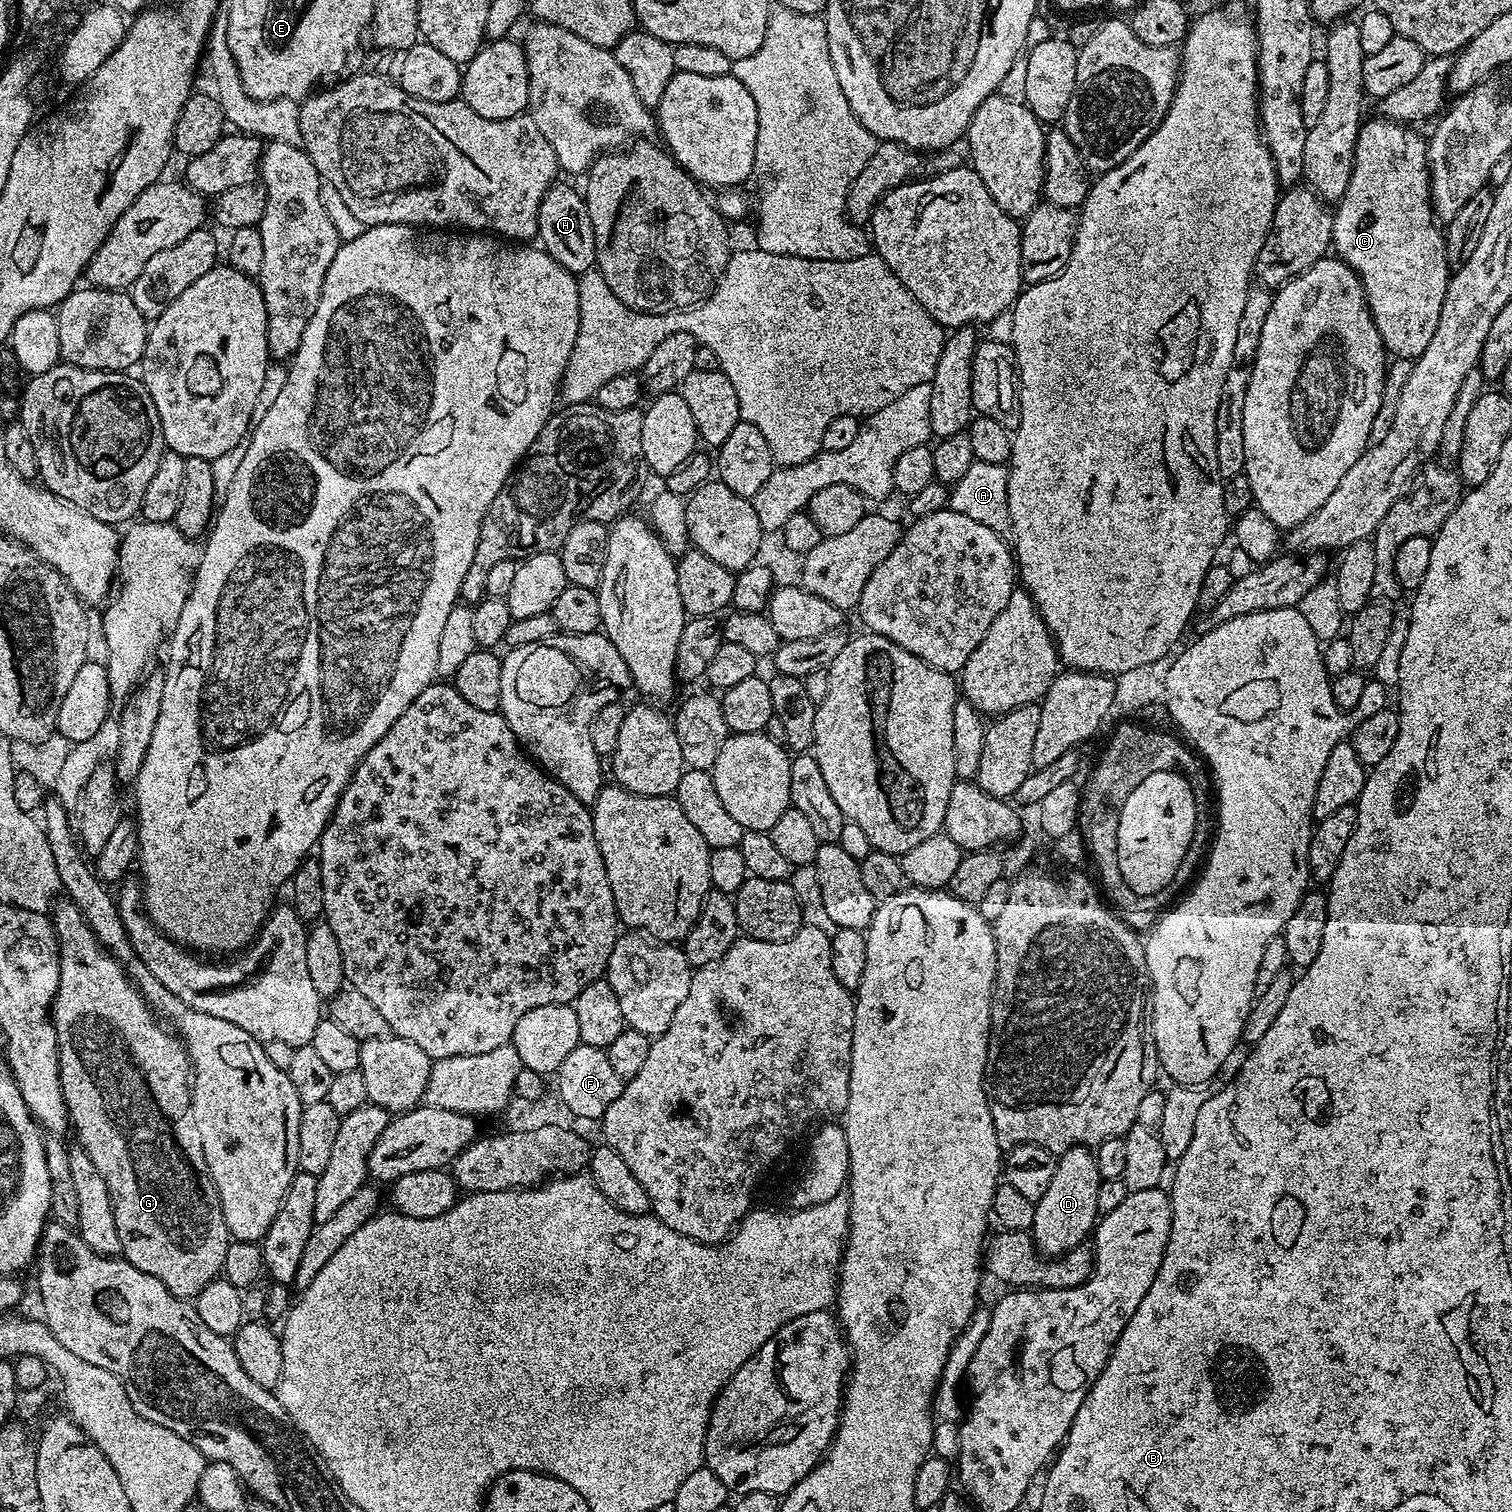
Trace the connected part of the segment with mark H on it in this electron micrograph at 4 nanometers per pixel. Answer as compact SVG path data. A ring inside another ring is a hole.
M557 182L553 184L551 190L542 198L542 206L538 206L538 230L536 231L539 247L558 262L566 270L573 274L590 272L596 268L596 243L594 242L594 222L590 222L590 210L588 201L583 195L581 197L568 184Z

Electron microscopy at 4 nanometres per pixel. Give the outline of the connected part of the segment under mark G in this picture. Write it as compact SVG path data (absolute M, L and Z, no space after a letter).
M67 898L55 901L50 912L52 928L56 931L56 942L60 946L60 973L58 974L58 990L52 1003L52 1022L56 1025L56 1041L58 1042L58 1066L60 1067L60 1081L62 1082L62 1098L66 1102L66 1110L74 1136L78 1139L79 1147L94 1162L98 1174L102 1174L106 1182L106 1190L110 1190L110 1202L114 1206L114 1222L118 1225L118 1242L123 1259L129 1260L135 1268L142 1270L142 1274L150 1274L150 1278L158 1278L170 1294L178 1298L191 1301L211 1280L217 1279L223 1273L226 1262L226 1250L230 1243L226 1218L222 1218L222 1206L218 1198L218 1190L214 1182L208 1177L207 1171L198 1163L203 1161L202 1138L198 1134L198 1126L194 1126L192 1113L192 1089L190 1087L190 1065L188 1051L184 1049L184 1041L169 1030L158 1019L152 1007L144 1001L132 979L127 974L125 965L115 956L110 955L98 942L98 938L90 930L77 904Z

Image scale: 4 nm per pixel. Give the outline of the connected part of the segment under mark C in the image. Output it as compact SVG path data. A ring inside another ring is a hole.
M1375 118L1365 119L1360 125L1360 133L1356 139L1356 165L1350 174L1350 186L1346 186L1346 194L1334 208L1332 217L1332 248L1339 259L1346 261L1360 276L1364 287L1364 293L1368 299L1368 305L1372 311L1374 324L1378 326L1378 334L1382 334L1382 342L1385 349L1393 357L1401 360L1415 360L1430 346L1430 338L1434 338L1434 330L1438 330L1438 318L1442 314L1442 302L1446 298L1448 281L1450 279L1450 265L1446 258L1446 246L1444 245L1444 233L1441 225L1437 223L1436 213L1432 211L1432 191L1430 190L1430 178L1428 177L1428 141L1422 135L1416 133L1415 127L1398 124L1394 120Z

